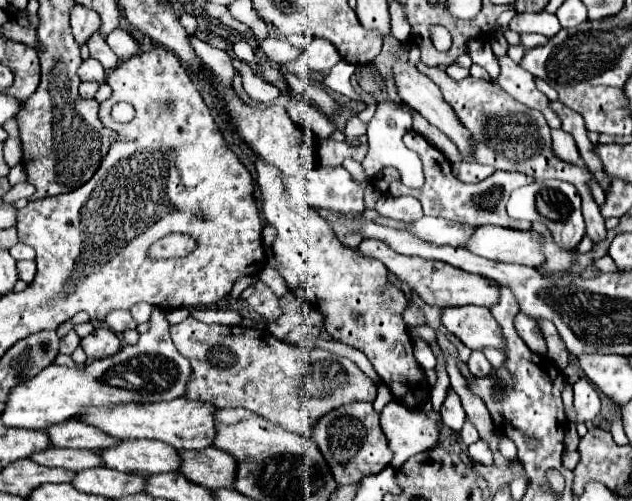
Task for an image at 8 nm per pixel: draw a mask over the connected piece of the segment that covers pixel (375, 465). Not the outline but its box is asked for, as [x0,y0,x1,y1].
[313,403,393,485]

